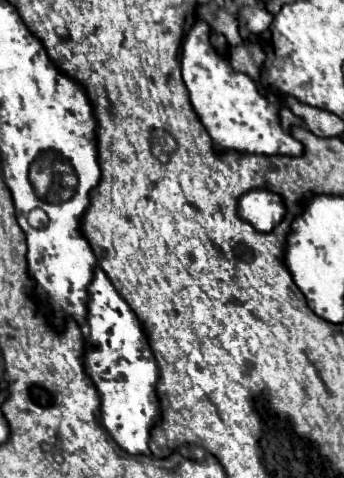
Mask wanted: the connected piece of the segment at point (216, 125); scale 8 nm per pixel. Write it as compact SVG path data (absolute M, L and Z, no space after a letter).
M198 20L188 32L182 44L182 78L190 92L190 102L200 116L200 122L212 136L212 142L218 152L238 150L252 154L288 154L300 156L302 144L296 142L290 134L282 134L276 126L276 114L280 108L280 98L268 90L268 96L262 98L254 80L246 74L238 74L230 68L228 60L220 56L208 42L210 26Z

